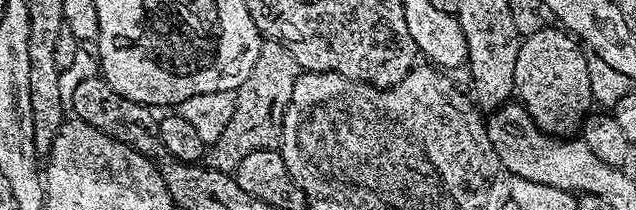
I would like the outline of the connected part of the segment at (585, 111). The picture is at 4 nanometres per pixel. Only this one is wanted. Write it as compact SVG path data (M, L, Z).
M561 27L535 31L535 35L522 40L519 59L515 59L513 87L520 104L544 133L576 134L573 132L582 128L595 105L591 95L591 75L587 73L586 50L582 42Z

